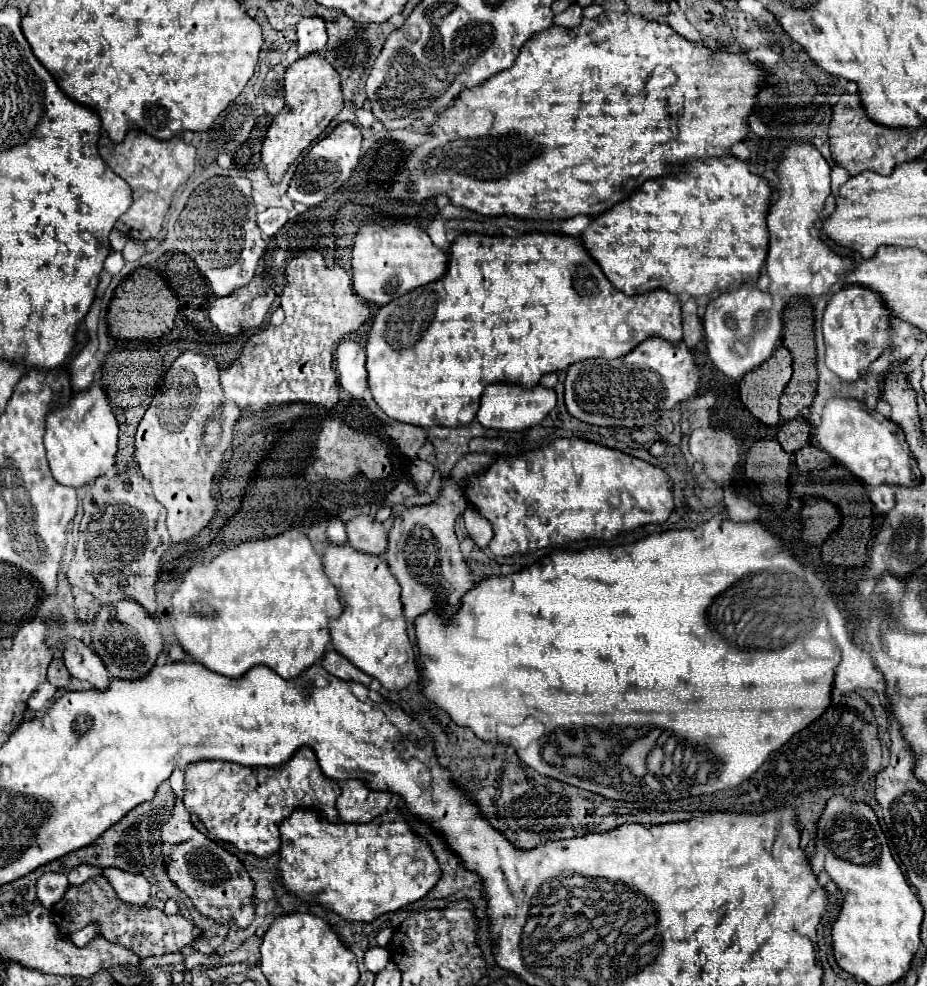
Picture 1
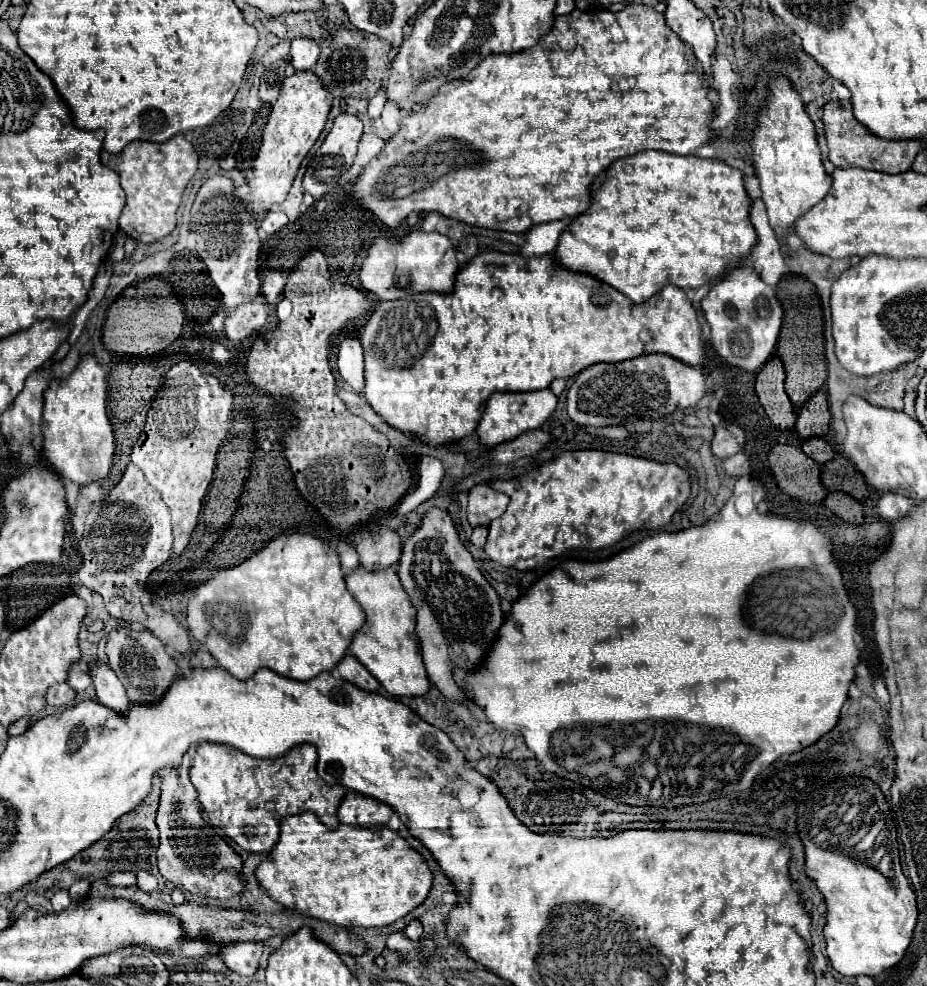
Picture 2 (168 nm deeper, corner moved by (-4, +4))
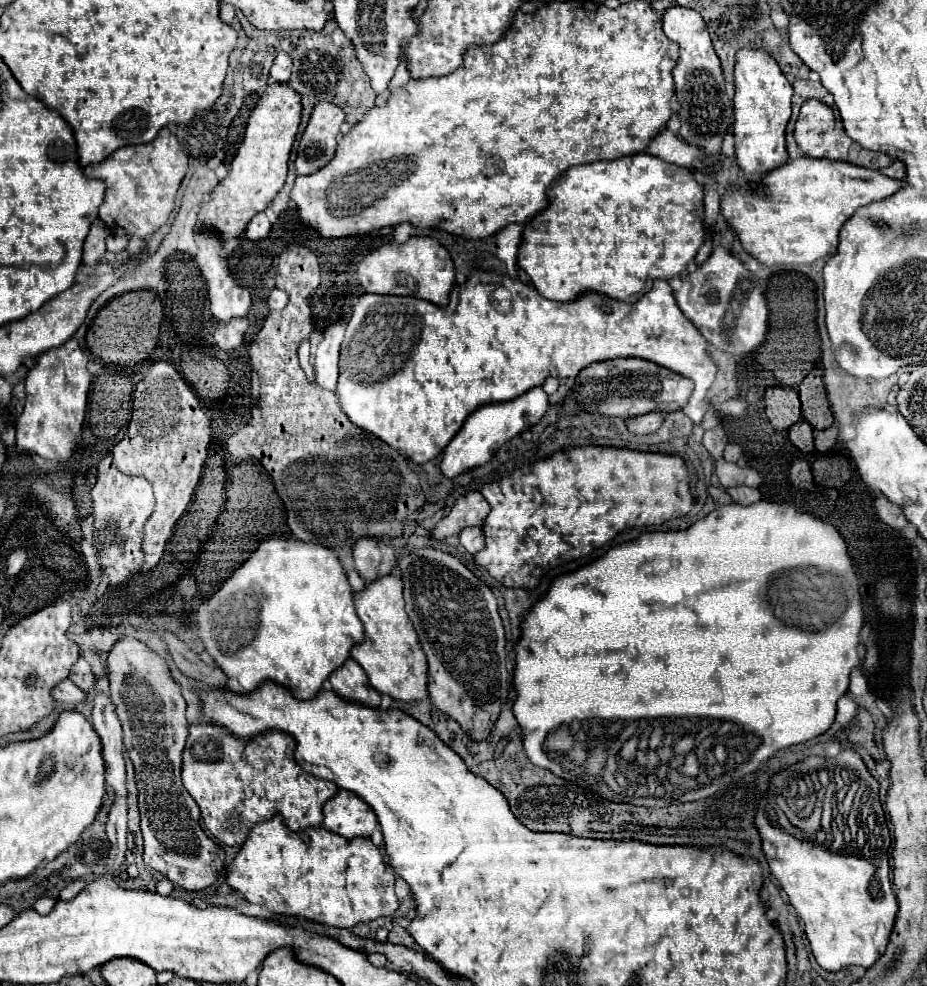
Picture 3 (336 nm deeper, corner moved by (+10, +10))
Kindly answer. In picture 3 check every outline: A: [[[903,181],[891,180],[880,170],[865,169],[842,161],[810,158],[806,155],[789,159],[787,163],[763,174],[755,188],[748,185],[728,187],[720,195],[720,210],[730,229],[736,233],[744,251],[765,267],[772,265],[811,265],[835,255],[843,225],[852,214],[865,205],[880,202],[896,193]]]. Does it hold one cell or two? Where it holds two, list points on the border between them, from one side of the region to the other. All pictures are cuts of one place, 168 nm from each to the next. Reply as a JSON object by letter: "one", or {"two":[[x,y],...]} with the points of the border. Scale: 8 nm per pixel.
{"A":"one"}

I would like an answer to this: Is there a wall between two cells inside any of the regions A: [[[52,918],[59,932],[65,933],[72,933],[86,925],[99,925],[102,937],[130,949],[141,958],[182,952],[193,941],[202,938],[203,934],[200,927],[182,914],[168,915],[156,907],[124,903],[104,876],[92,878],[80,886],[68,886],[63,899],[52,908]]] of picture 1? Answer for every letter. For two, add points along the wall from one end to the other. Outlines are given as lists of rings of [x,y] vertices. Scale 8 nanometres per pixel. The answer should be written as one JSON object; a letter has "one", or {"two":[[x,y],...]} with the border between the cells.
{"A":"one"}

